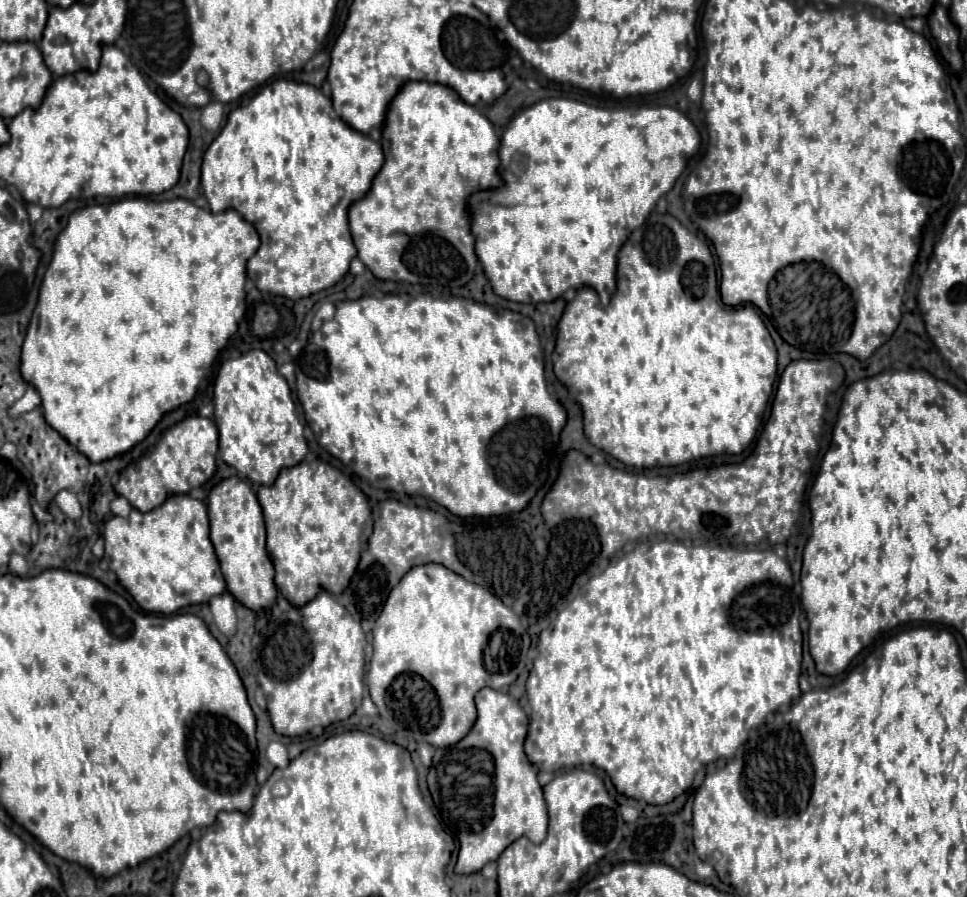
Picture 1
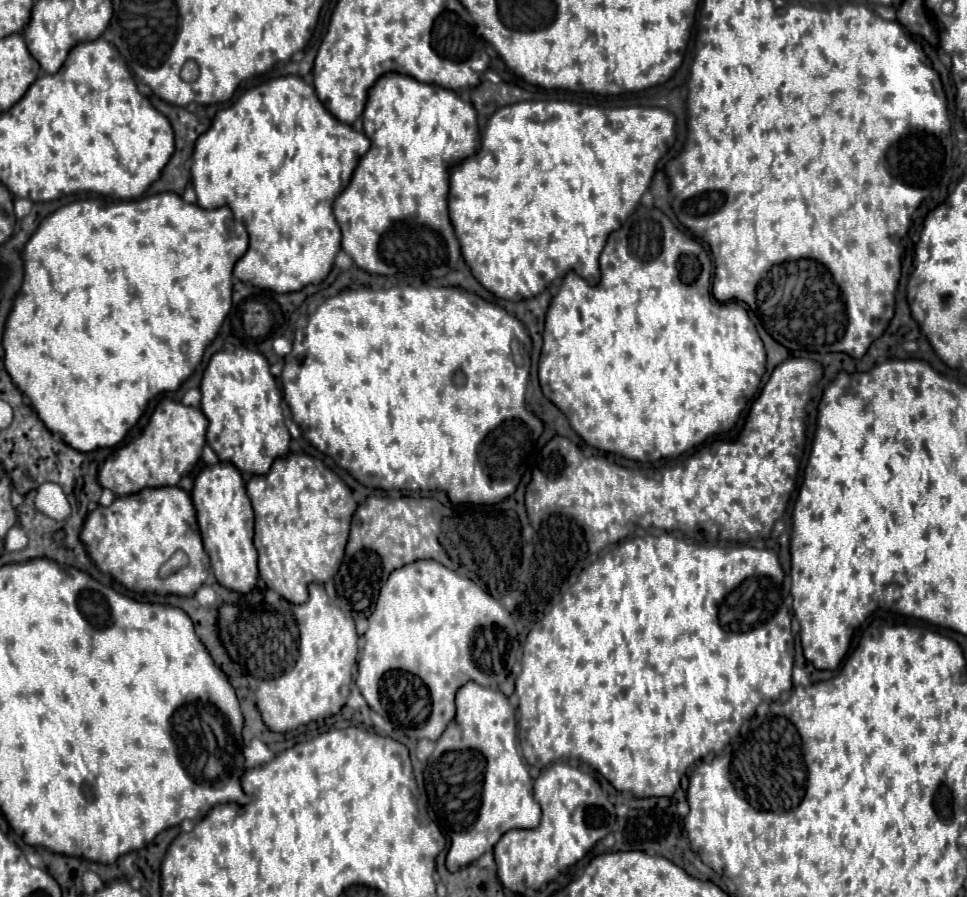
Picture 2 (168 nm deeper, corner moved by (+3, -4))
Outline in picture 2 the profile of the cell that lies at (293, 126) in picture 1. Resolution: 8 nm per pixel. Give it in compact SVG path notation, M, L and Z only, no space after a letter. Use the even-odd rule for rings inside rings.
M280 76L280 78L272 78L262 82L256 88L246 90L230 108L224 108L216 114L216 118L212 120L212 126L208 132L204 132L194 146L194 156L192 156L192 184L198 196L198 204L200 208L220 208L220 206L228 206L236 220L240 220L250 236L250 248L248 252L236 262L234 268L234 278L240 282L250 282L252 286L258 286L262 290L272 290L278 294L288 294L288 292L300 292L304 286L308 284L320 284L326 280L326 276L330 274L332 266L334 266L334 258L340 252L340 226L336 224L336 216L332 216L332 204L336 200L336 196L340 196L340 192L348 186L348 180L352 180L352 168L356 168L356 156L362 156L364 152L368 152L368 138L354 130L352 126L336 120L318 100L316 90L312 86L308 86L300 76Z

